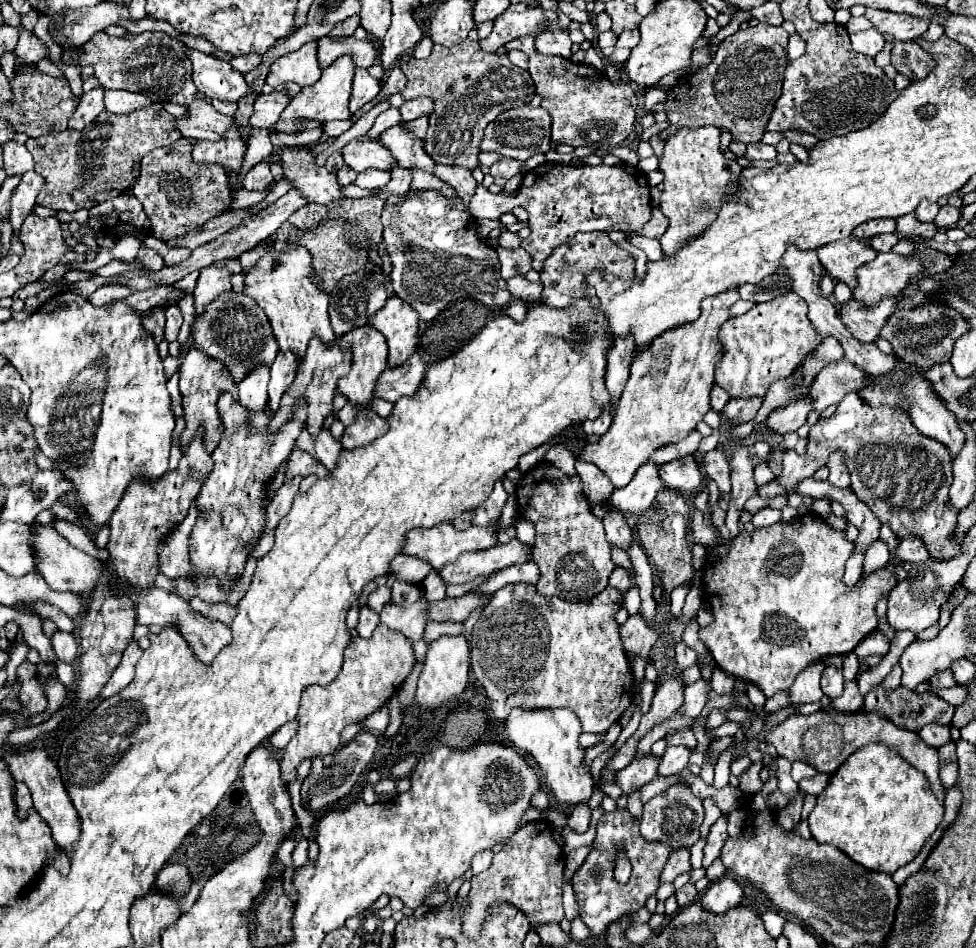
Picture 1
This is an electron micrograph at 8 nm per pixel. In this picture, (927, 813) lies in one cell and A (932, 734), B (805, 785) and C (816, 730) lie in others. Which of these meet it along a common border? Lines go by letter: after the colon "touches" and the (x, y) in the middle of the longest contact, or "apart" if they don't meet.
A: apart
B: touches (826, 786)
C: touches (900, 757)

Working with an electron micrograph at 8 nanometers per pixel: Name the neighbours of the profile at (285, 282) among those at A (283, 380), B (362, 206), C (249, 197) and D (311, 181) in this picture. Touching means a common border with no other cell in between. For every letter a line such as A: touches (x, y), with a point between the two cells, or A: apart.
A: touches (291, 351)
B: touches (311, 260)
C: apart
D: apart

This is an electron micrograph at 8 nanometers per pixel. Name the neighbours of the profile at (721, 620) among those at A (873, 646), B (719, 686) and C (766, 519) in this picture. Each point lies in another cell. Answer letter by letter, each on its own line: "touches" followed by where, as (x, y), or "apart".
A: touches (864, 638)
B: touches (727, 672)
C: touches (769, 525)

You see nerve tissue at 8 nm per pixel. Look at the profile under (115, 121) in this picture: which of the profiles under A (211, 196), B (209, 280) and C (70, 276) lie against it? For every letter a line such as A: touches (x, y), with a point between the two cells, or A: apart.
A: touches (161, 147)
B: apart
C: apart

